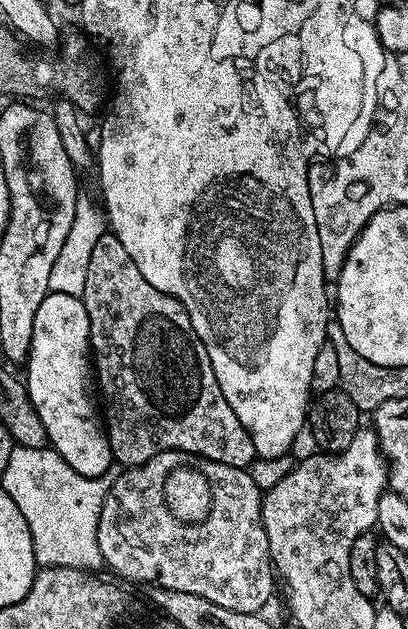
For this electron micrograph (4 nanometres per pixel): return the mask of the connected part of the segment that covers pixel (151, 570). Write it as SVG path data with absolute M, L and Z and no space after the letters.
M168 449L142 465L134 465L118 472L113 478L107 499L99 515L97 538L102 562L110 565L121 577L129 581L145 581L149 585L162 585L171 591L191 591L191 595L203 595L203 599L211 599L211 603L219 603L219 607L227 607L231 611L244 613L261 613L264 605L273 597L273 581L275 570L269 555L269 540L261 518L263 490L255 485L248 469L227 467L227 463L215 463L191 455L191 463L201 462L201 467L211 475L211 487L215 493L215 509L207 523L205 539L199 545L195 539L195 527L183 529L181 525L171 523L171 515L167 515L163 505L163 487L167 487L167 475L173 475L173 465L177 461L186 461L190 454L178 449Z

